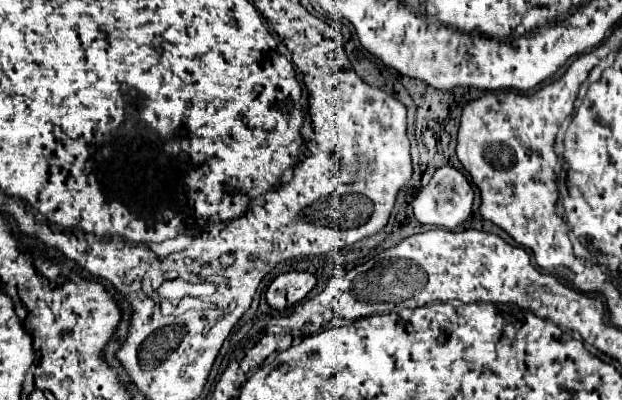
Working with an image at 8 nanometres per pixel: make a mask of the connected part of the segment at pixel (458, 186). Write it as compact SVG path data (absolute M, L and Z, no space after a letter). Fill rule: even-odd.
M439 167L431 181L419 189L419 193L413 199L413 213L415 219L423 225L435 225L435 227L445 227L445 229L455 229L461 225L469 215L473 207L473 187L467 181L467 177L457 171L455 167Z

